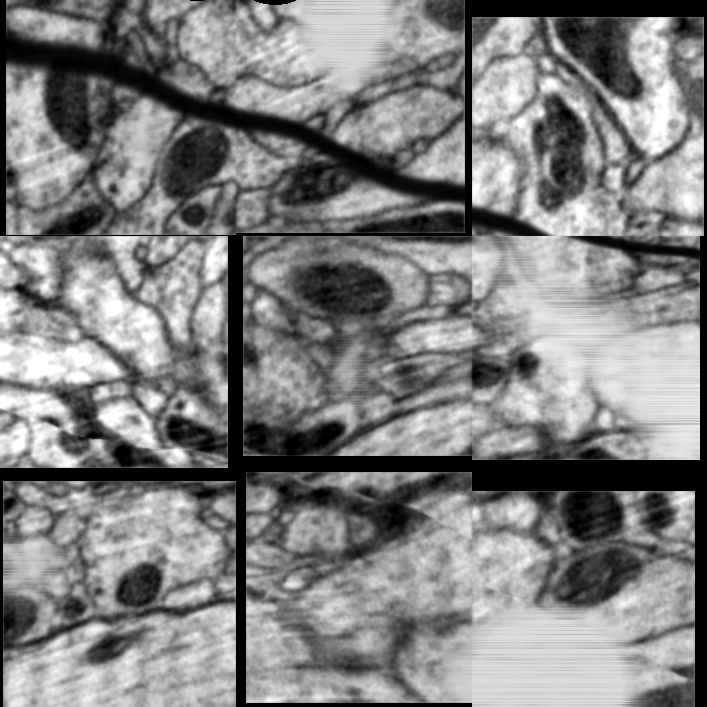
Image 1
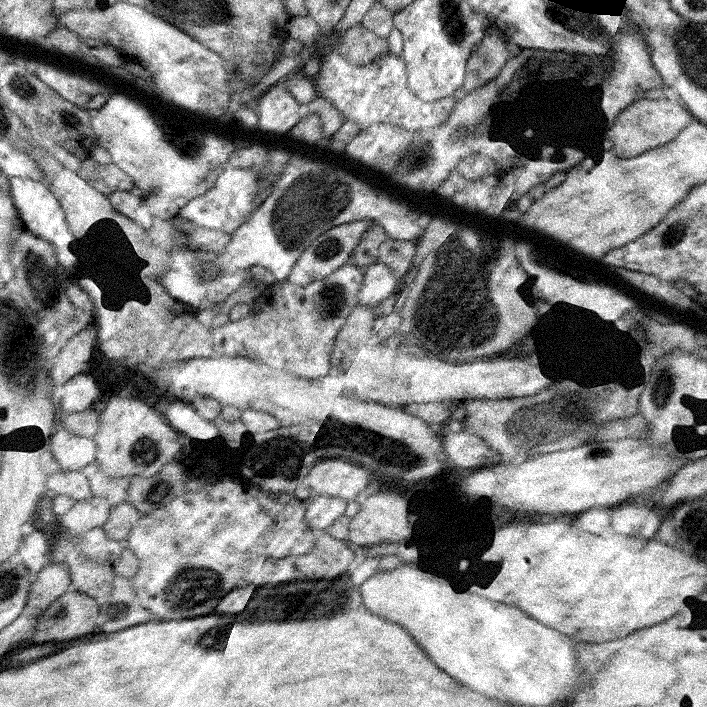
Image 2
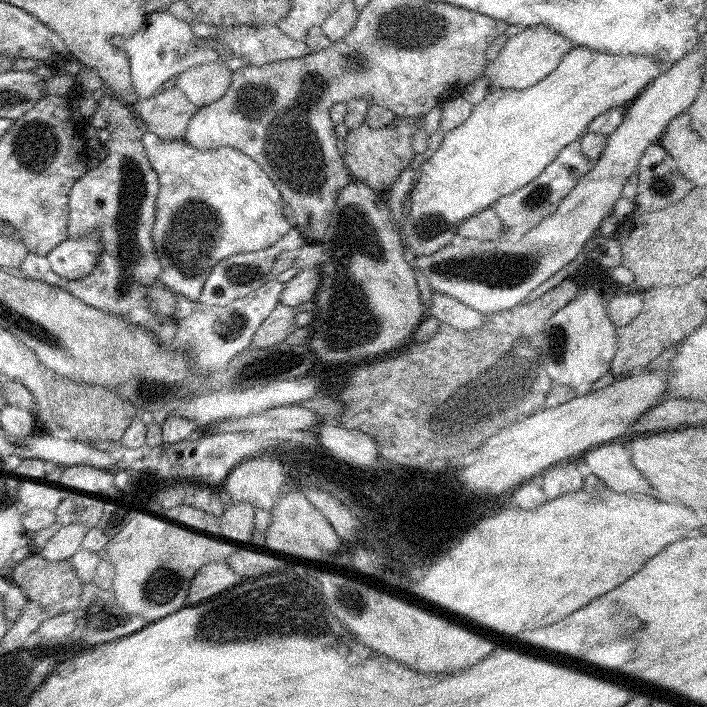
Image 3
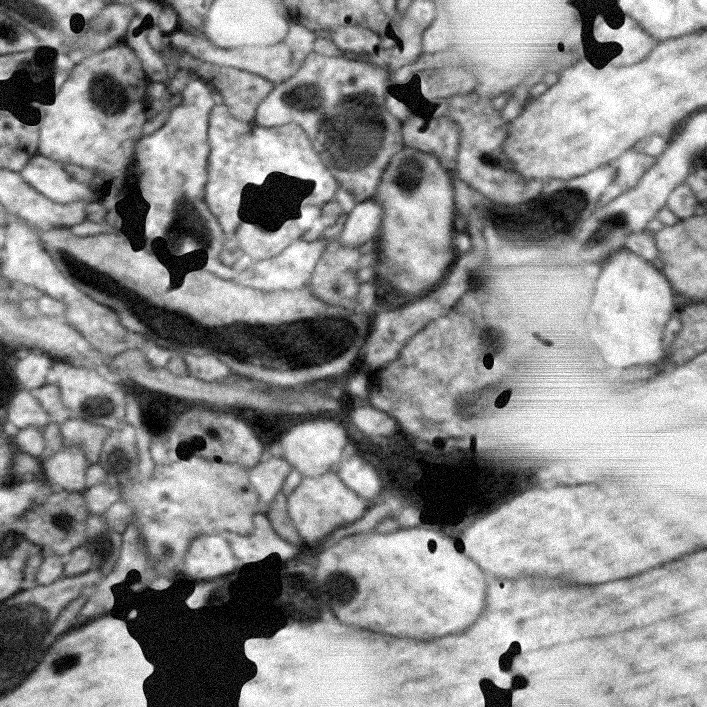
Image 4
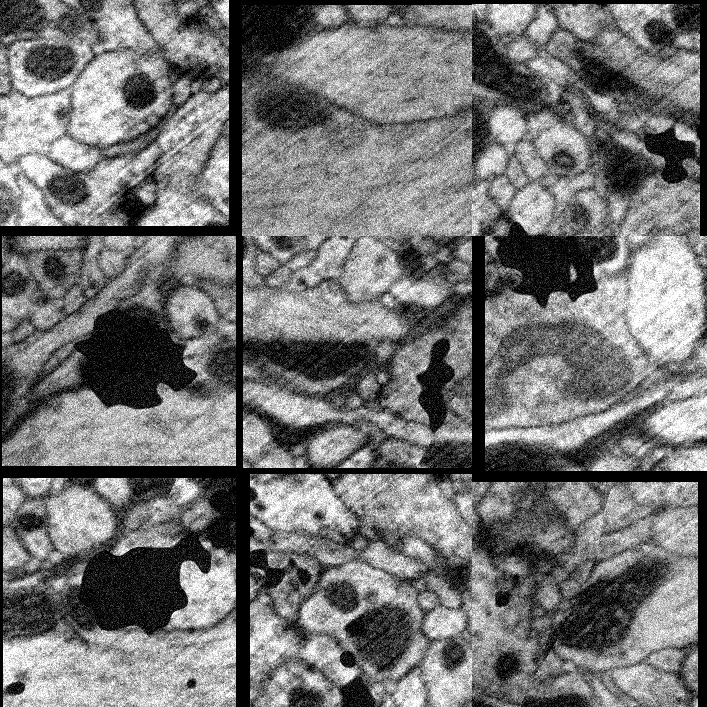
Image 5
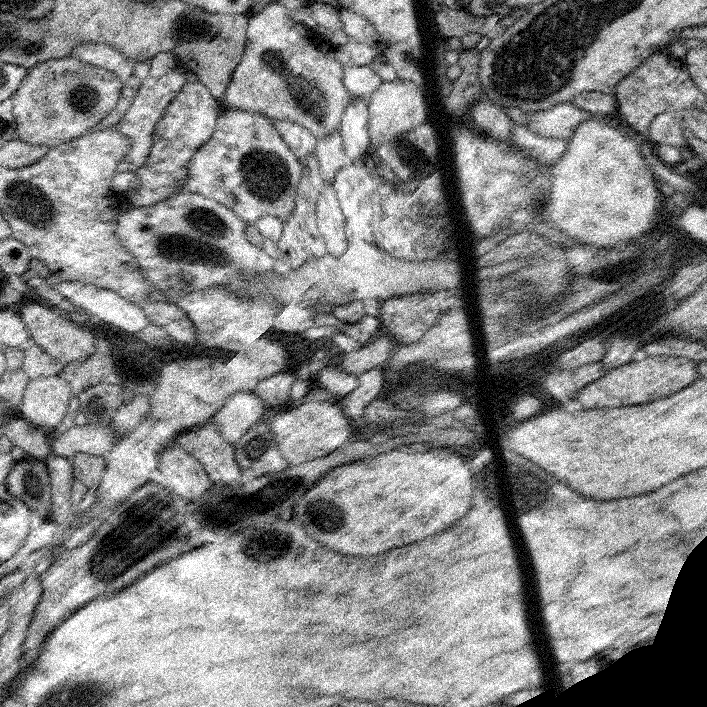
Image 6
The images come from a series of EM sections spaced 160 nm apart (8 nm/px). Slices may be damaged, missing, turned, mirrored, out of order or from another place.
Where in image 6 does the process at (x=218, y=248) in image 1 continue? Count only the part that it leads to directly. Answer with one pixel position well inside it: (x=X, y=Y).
(x=355, y=135)

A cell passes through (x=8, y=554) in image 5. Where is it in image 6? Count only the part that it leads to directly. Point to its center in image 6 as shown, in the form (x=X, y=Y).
(x=217, y=458)

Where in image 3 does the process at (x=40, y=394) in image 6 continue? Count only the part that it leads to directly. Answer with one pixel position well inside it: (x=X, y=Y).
(x=65, y=545)

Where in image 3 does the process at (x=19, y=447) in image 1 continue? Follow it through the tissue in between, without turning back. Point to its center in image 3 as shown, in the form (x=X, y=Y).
(x=33, y=492)

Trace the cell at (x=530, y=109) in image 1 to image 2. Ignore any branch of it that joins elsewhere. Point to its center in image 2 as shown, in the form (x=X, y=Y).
(x=694, y=245)

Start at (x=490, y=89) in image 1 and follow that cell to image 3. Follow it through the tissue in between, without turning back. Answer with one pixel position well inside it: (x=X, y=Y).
(x=533, y=54)

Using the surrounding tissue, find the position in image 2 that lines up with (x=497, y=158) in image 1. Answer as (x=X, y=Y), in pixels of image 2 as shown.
(x=618, y=182)

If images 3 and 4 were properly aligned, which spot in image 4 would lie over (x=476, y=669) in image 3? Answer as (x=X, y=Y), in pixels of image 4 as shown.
(x=460, y=661)

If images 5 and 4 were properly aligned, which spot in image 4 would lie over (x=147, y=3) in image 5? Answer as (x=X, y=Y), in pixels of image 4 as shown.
(x=117, y=12)

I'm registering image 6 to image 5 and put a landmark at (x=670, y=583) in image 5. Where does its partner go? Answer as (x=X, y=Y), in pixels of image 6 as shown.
(x=600, y=20)

